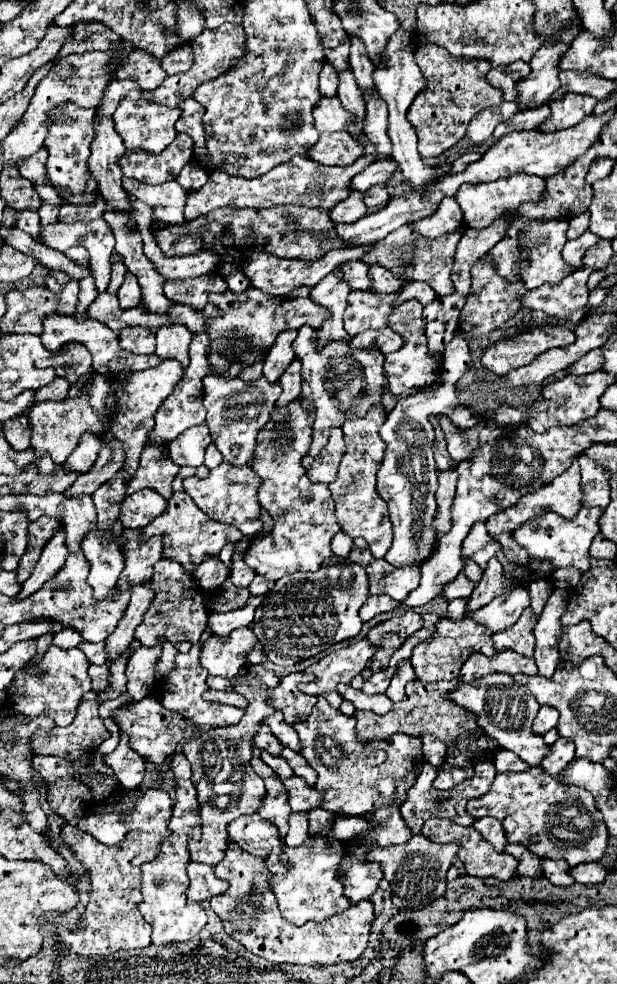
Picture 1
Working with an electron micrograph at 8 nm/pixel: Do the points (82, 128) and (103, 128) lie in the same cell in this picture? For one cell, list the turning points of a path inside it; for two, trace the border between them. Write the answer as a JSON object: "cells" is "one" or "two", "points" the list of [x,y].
{"cells":"two","points":[[89,173],[88,160],[91,156],[90,146],[93,142],[94,137],[93,117],[95,114],[95,109]]}

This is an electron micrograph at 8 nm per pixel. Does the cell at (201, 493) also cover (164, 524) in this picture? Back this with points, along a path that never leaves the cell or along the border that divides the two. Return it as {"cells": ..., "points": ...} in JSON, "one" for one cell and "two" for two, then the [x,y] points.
{"cells":"two","points":[[194,475],[186,478],[183,481],[183,485],[186,492],[196,503],[196,506],[199,506],[212,520],[233,524],[242,531],[244,537]]}

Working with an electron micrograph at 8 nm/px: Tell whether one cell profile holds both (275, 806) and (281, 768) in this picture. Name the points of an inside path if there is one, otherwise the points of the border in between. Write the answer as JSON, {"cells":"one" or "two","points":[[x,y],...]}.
{"cells":"two","points":[[257,755],[270,768],[272,768],[272,770],[280,777],[280,780],[283,781]]}

